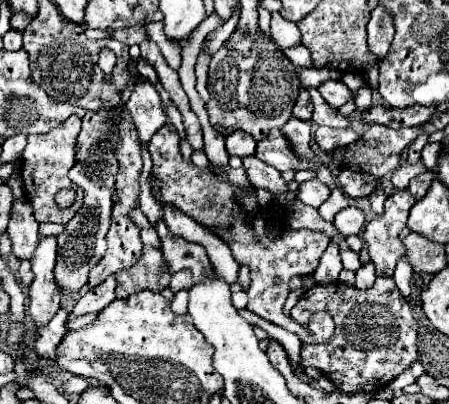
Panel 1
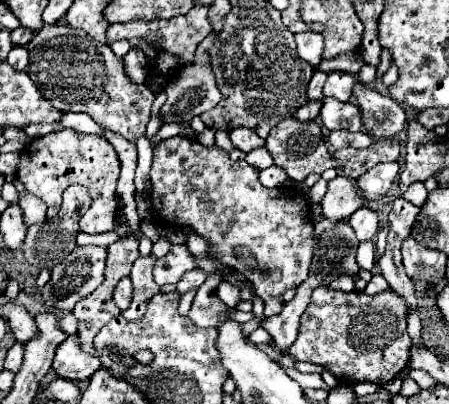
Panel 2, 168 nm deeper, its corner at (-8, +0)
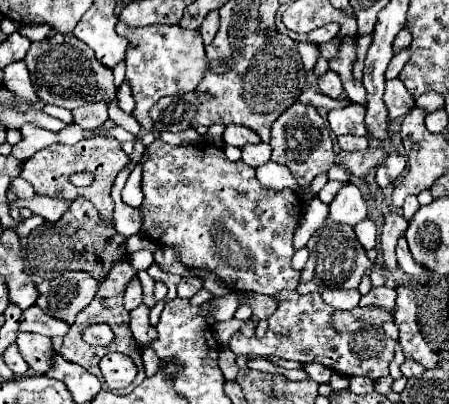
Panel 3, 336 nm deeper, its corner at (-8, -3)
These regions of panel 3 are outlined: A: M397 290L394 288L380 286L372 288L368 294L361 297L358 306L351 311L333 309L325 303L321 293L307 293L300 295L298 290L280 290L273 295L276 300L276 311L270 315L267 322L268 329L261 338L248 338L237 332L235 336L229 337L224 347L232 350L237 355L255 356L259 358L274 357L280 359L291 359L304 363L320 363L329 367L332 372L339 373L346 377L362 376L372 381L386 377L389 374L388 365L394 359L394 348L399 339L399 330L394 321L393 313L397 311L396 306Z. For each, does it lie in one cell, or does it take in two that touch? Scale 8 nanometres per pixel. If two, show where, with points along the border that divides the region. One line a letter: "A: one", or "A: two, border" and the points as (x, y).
A: two, border (358, 306), (381, 307), (392, 314)

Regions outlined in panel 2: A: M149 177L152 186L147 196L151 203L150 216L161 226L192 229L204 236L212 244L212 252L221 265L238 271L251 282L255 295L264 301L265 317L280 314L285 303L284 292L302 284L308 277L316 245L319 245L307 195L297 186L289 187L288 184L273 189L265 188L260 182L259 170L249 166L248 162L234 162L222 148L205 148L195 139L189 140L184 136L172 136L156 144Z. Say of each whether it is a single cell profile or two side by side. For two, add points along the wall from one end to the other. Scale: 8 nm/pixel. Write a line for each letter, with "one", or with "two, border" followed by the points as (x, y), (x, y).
A: one

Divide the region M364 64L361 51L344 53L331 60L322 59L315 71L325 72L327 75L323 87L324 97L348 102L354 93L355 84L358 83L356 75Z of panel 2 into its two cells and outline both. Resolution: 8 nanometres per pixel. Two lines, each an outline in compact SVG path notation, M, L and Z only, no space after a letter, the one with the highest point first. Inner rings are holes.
M358 51L341 54L331 60L322 59L315 67L315 71L325 72L326 75L330 74L330 72L345 72L356 76L364 64L361 51Z
M330 72L327 74L323 87L324 97L332 97L340 102L348 102L354 93L357 77L345 72Z

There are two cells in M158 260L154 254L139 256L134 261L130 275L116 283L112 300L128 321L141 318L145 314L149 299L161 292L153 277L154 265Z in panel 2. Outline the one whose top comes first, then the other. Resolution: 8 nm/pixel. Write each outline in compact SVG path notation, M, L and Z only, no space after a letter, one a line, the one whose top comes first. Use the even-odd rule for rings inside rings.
M154 254L149 256L139 256L134 261L129 277L132 281L132 300L126 310L121 311L122 316L128 321L136 321L141 318L146 311L149 299L153 295L160 293L160 286L156 284L153 277L153 270L158 257Z
M129 276L121 278L112 293L112 300L120 311L126 310L132 300L132 281Z

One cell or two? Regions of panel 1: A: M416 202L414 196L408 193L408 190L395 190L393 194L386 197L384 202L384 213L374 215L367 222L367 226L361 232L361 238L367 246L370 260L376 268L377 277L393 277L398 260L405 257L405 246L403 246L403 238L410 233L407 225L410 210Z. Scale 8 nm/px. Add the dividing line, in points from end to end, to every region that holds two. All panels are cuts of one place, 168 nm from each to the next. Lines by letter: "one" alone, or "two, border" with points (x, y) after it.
A: one

